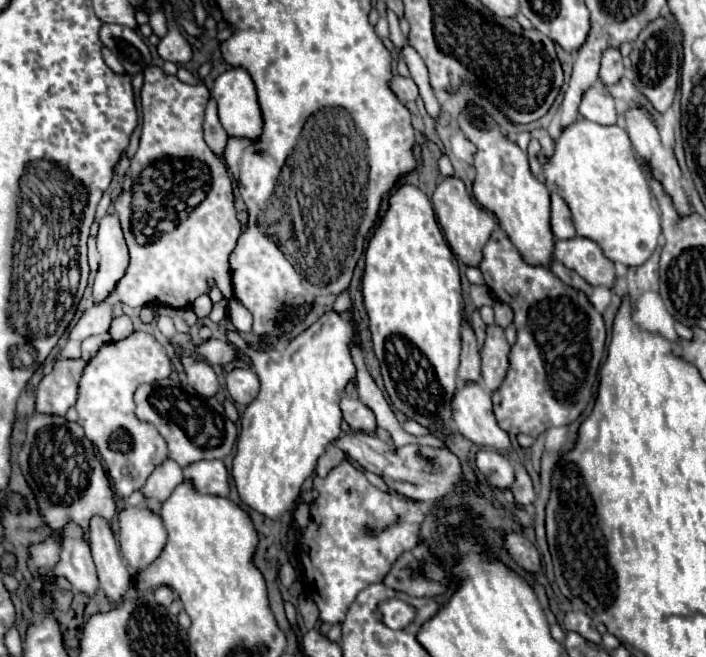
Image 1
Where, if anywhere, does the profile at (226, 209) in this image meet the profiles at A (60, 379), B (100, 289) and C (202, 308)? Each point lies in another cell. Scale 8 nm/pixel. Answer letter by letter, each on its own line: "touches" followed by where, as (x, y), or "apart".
A: touches (70, 358)
B: touches (128, 256)
C: touches (198, 297)

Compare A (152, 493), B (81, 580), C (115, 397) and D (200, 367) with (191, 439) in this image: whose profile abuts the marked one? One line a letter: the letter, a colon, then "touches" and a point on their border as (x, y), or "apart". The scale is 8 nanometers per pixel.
A: touches (176, 462)
B: apart
C: touches (147, 420)
D: touches (198, 392)

